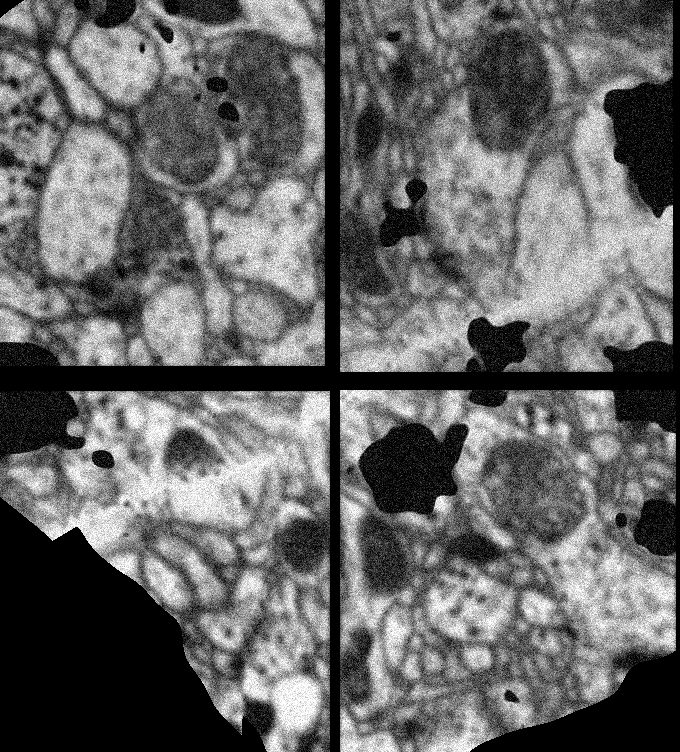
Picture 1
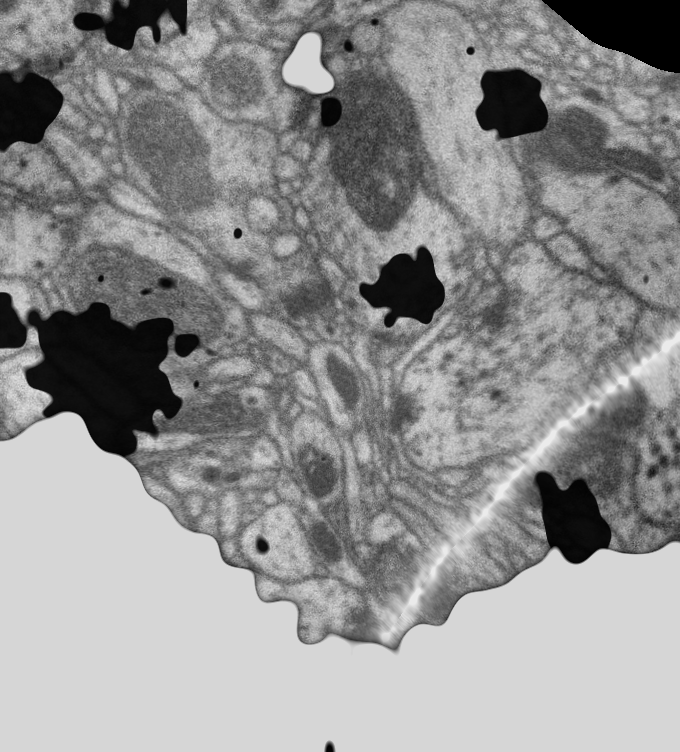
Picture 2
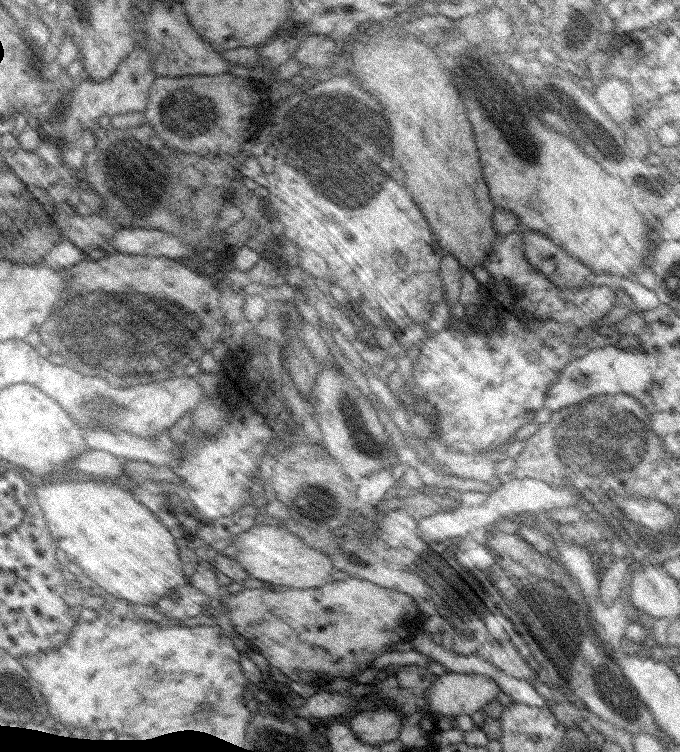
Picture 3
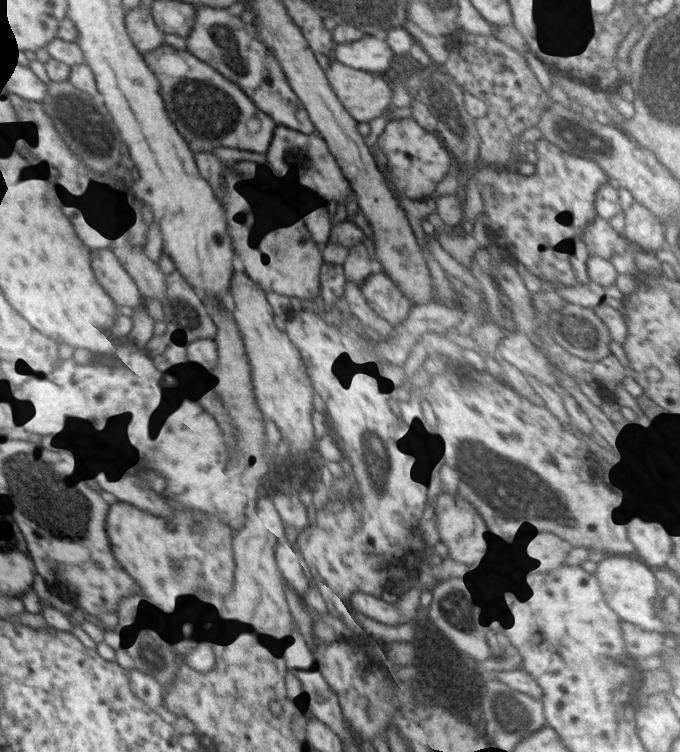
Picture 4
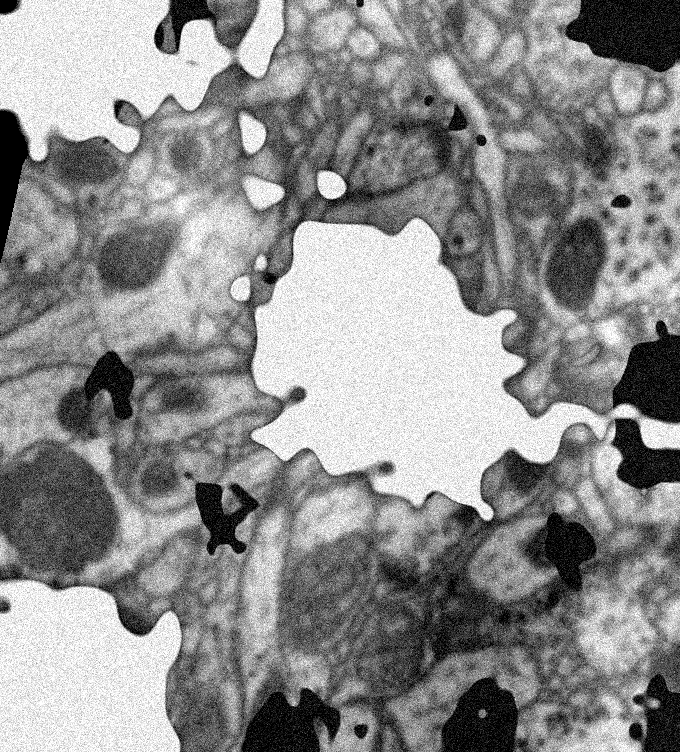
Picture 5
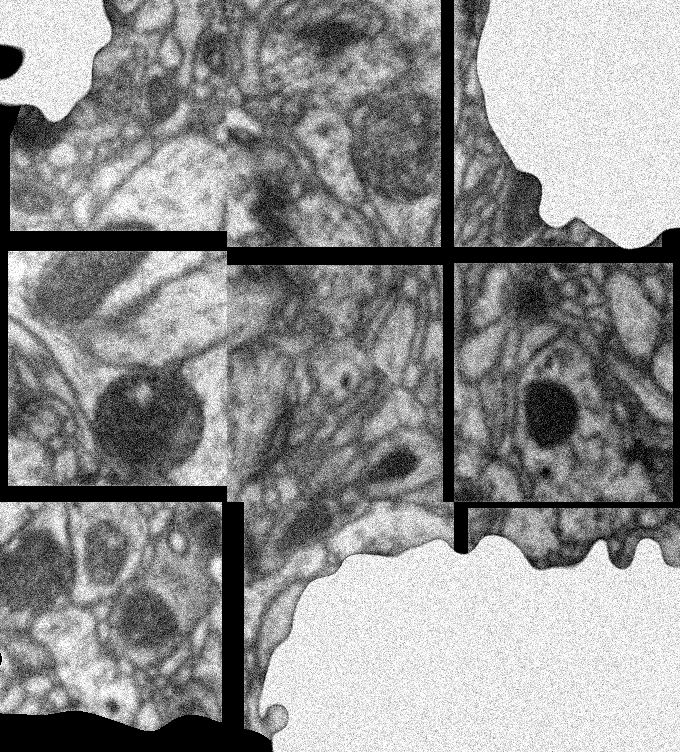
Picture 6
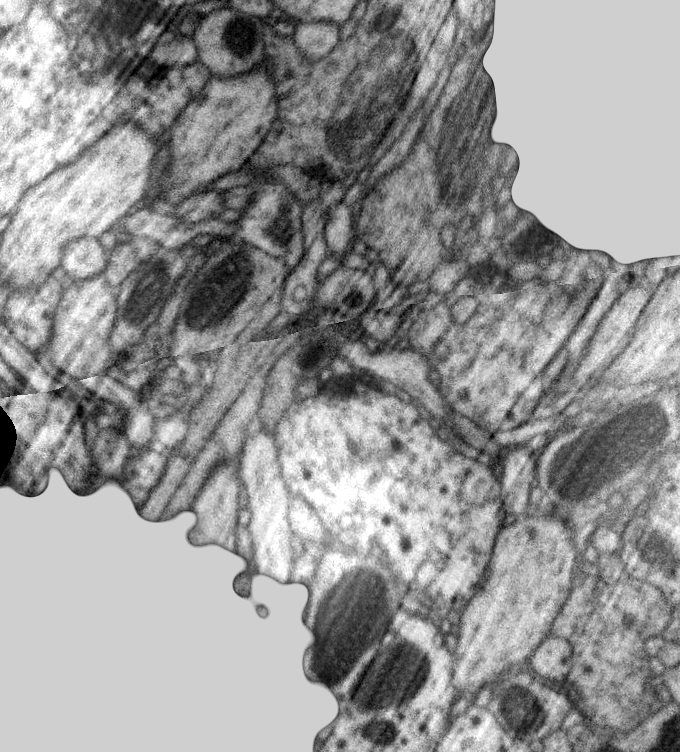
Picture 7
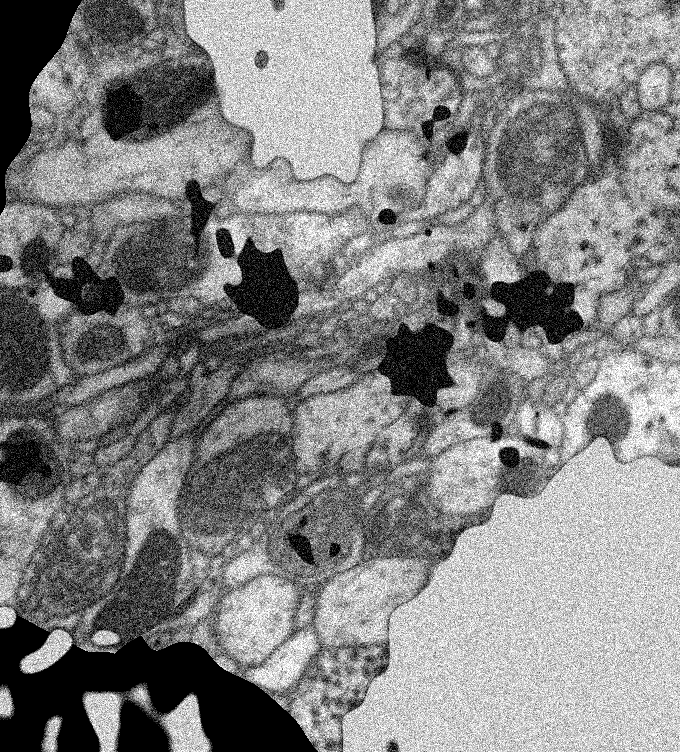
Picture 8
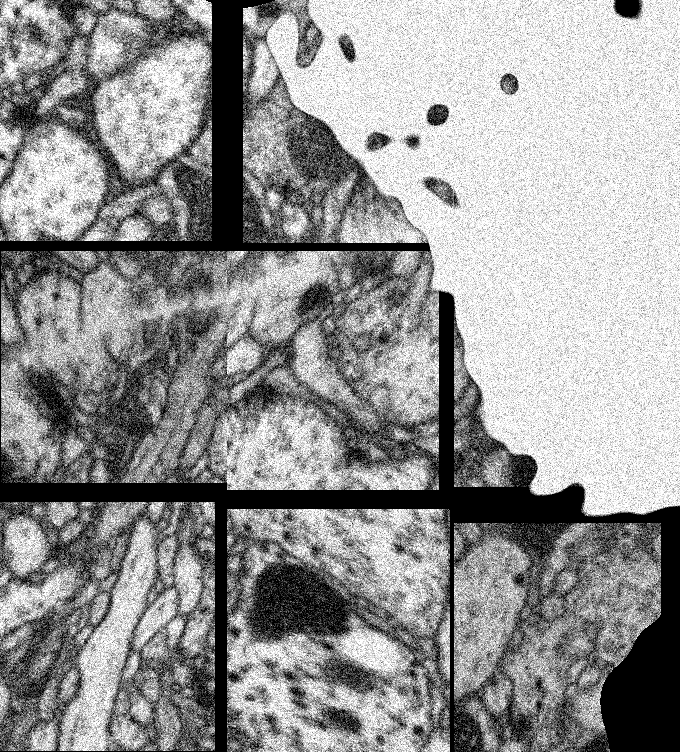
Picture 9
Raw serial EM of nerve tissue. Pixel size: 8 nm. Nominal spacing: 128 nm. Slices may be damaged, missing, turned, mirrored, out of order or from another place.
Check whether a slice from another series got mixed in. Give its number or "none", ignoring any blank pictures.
4

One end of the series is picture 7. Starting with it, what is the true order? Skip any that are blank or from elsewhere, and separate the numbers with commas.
7, 9, 2, 3, 6, 1, 8, 5

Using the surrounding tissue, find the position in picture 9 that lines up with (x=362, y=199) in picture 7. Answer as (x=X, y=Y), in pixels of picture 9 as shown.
(x=331, y=201)

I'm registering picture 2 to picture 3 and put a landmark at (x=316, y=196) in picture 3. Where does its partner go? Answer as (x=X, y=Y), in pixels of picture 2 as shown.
(x=348, y=209)

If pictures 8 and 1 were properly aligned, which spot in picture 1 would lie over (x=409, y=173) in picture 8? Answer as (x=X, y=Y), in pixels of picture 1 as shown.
(x=542, y=342)

